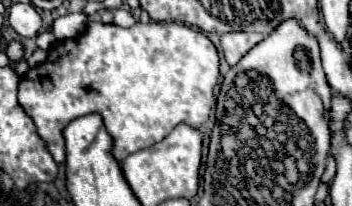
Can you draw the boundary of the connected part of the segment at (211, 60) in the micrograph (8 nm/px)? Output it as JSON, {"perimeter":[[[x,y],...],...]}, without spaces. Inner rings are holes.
{"perimeter":[[[89,21],[87,23],[87,29],[79,37],[65,39],[65,41],[57,41],[49,49],[47,61],[43,65],[39,65],[39,69],[37,67],[35,69],[29,69],[23,75],[23,81],[19,85],[19,103],[23,105],[23,109],[27,111],[27,115],[35,121],[39,135],[47,141],[47,149],[51,151],[51,155],[53,155],[53,159],[57,163],[63,163],[65,161],[65,141],[63,141],[61,129],[69,121],[73,121],[73,119],[77,119],[81,115],[87,115],[87,113],[99,113],[103,117],[105,127],[107,127],[109,135],[113,137],[113,153],[115,153],[117,161],[123,161],[127,155],[131,155],[131,153],[135,153],[139,149],[147,149],[153,143],[159,143],[161,139],[165,139],[173,131],[173,127],[177,127],[179,123],[189,123],[193,127],[201,127],[205,123],[205,119],[209,117],[211,107],[215,105],[215,93],[213,93],[213,89],[215,89],[217,81],[219,81],[219,57],[217,57],[217,49],[209,41],[209,37],[205,33],[197,31],[197,29],[191,29],[191,27],[183,25],[183,23],[157,23],[157,21],[149,21],[147,25],[145,23],[135,23],[133,27],[127,27],[125,29],[125,27],[119,27],[119,25],[113,25],[113,23],[111,25],[105,25],[101,21]]]}

